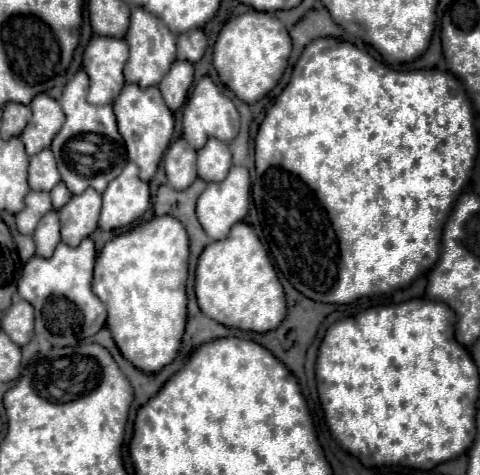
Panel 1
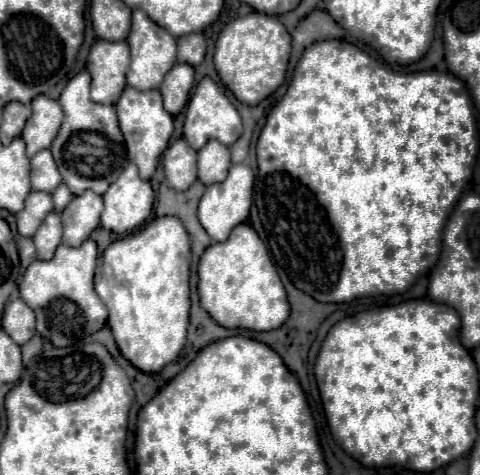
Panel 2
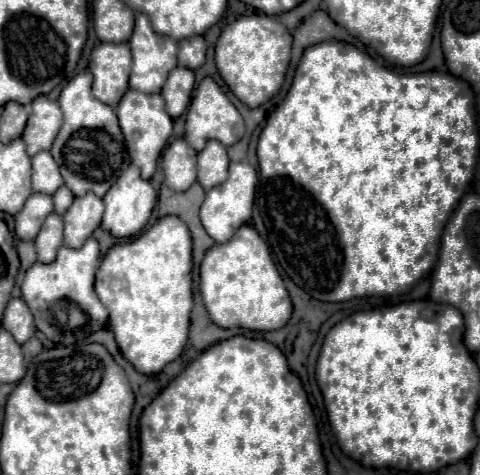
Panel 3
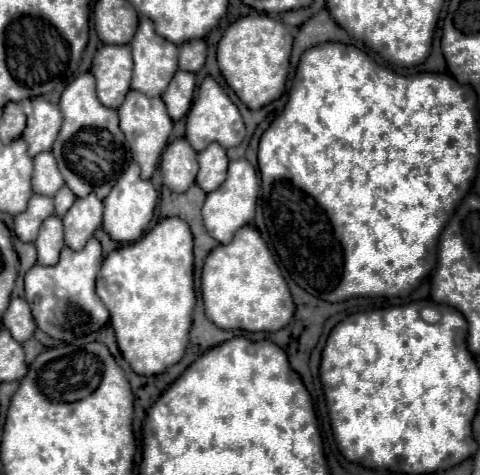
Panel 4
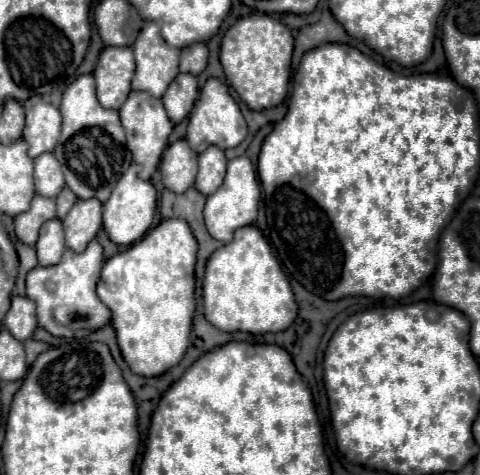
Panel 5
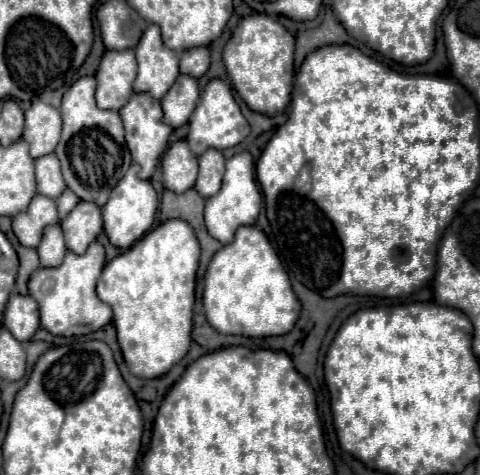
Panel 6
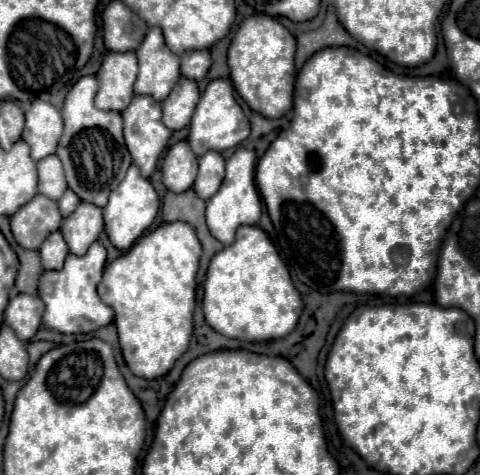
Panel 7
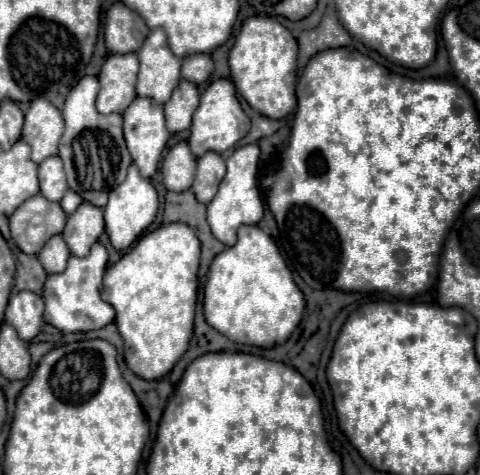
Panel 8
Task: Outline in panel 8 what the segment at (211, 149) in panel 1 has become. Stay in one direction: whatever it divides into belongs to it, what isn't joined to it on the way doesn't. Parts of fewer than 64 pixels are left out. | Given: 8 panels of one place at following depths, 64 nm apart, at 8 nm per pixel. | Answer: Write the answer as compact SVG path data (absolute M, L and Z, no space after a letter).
M206 152L202 158L198 158L196 180L192 184L198 202L208 204L208 200L212 200L216 188L220 186L220 180L224 178L224 172L226 172L226 164L220 154Z

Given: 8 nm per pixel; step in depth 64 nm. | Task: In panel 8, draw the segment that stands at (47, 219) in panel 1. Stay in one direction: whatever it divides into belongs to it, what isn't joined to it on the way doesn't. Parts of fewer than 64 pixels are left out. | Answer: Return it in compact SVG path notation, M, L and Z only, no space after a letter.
M56 234L46 242L46 246L40 250L38 256L40 256L44 270L48 274L52 274L52 272L62 272L66 268L66 260L68 260L70 252L68 252L68 246L64 244L62 236Z

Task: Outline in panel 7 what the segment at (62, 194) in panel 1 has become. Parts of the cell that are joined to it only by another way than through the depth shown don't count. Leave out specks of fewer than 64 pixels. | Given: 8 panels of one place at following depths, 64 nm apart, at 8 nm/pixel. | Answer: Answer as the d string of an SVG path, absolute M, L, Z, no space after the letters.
M66 190L66 192L64 192L64 196L58 200L58 208L60 208L62 218L70 216L70 214L74 212L74 208L78 206L78 202L80 202L80 198L78 198L72 190Z

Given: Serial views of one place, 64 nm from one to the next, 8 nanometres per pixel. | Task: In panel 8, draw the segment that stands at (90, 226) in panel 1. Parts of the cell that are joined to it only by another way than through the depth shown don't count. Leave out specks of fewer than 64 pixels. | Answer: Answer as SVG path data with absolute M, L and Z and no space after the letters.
M82 202L80 208L72 216L68 216L62 236L74 256L86 256L90 252L90 246L98 240L102 232L104 232L102 210L98 206Z

